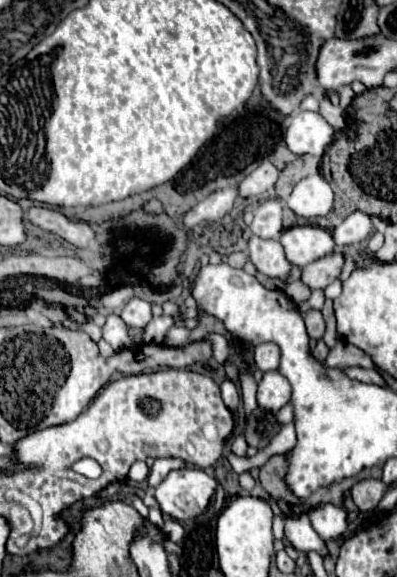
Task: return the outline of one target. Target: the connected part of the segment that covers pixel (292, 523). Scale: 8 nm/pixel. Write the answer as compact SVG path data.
M307 514L297 518L285 520L285 538L299 550L299 552L317 552L321 558L327 558L327 546L323 540L319 540L317 532L311 528L311 520L307 520Z

